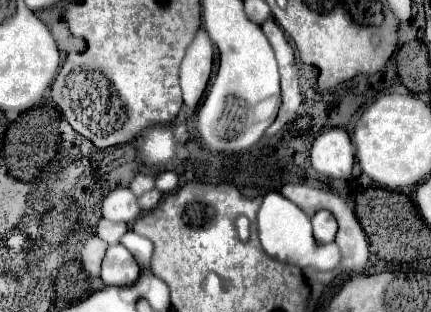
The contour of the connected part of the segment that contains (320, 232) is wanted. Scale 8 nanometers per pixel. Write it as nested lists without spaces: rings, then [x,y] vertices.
[[[318,211],[312,217],[312,225],[314,225],[314,237],[316,237],[318,243],[334,241],[338,225],[336,225],[336,219],[334,219],[334,215],[330,211]]]

